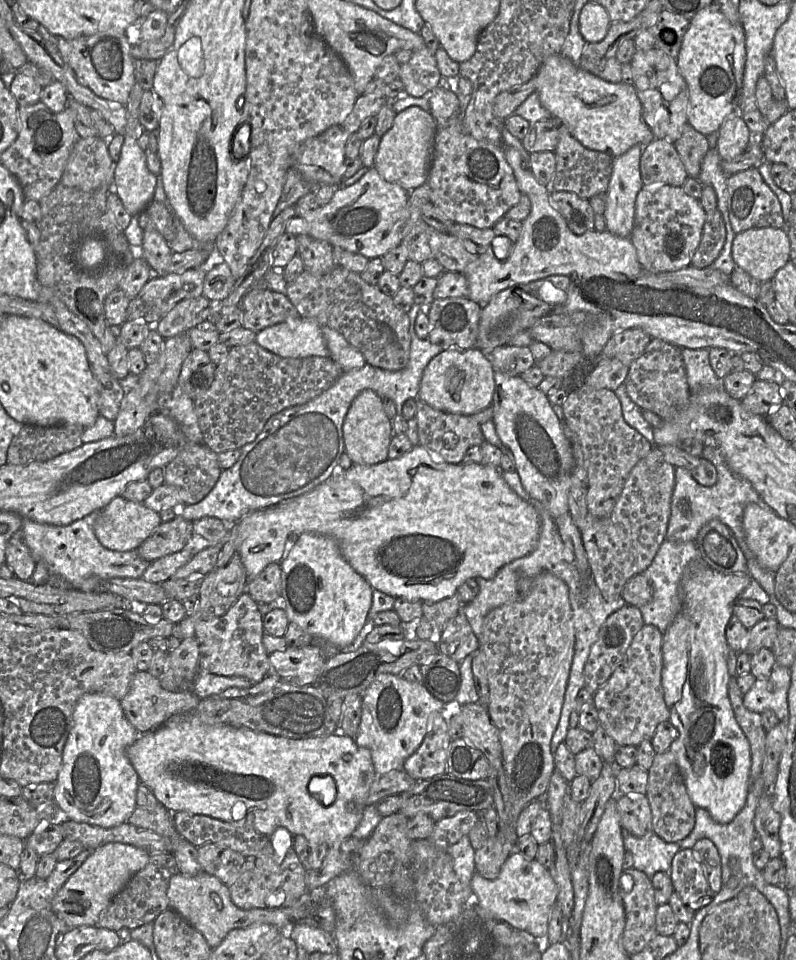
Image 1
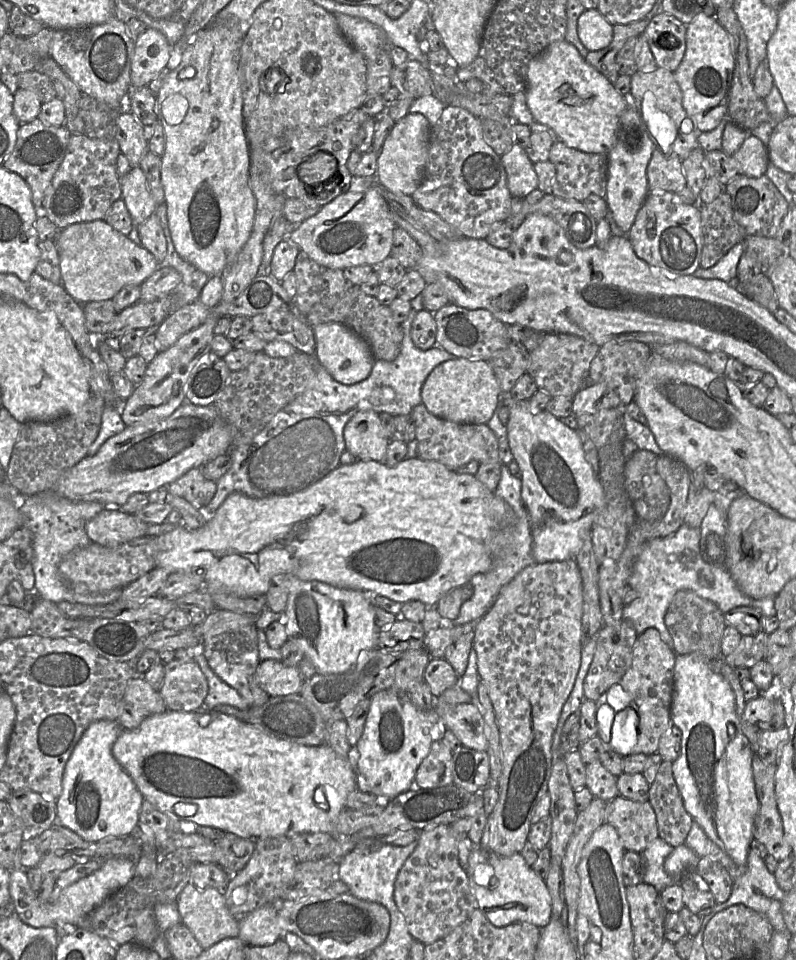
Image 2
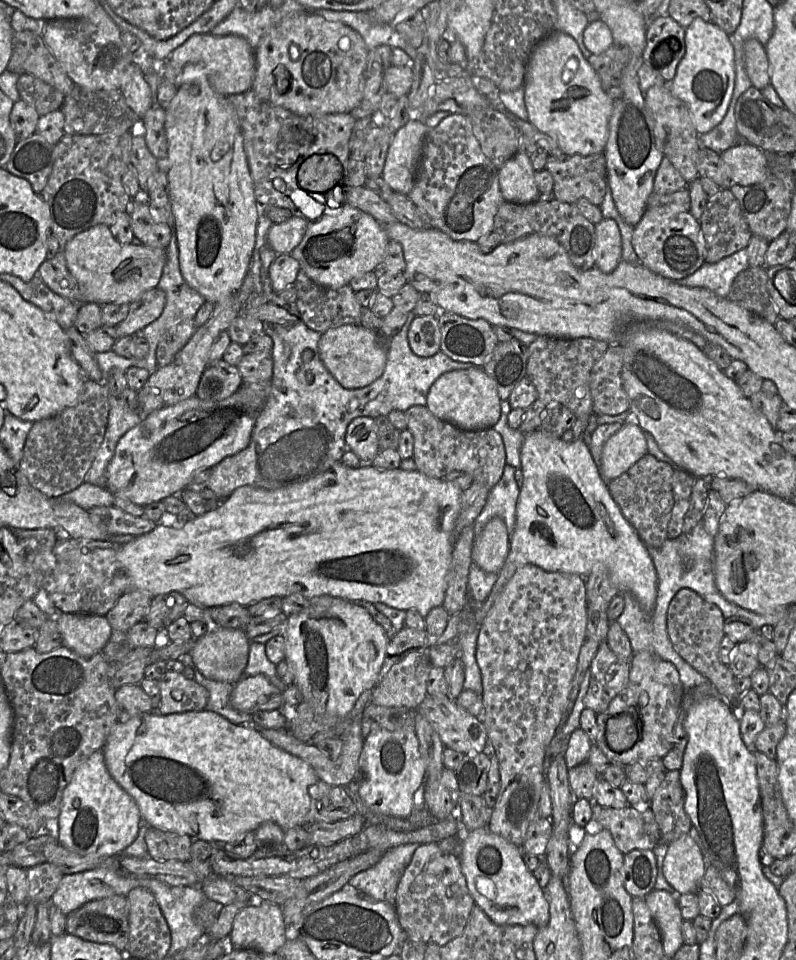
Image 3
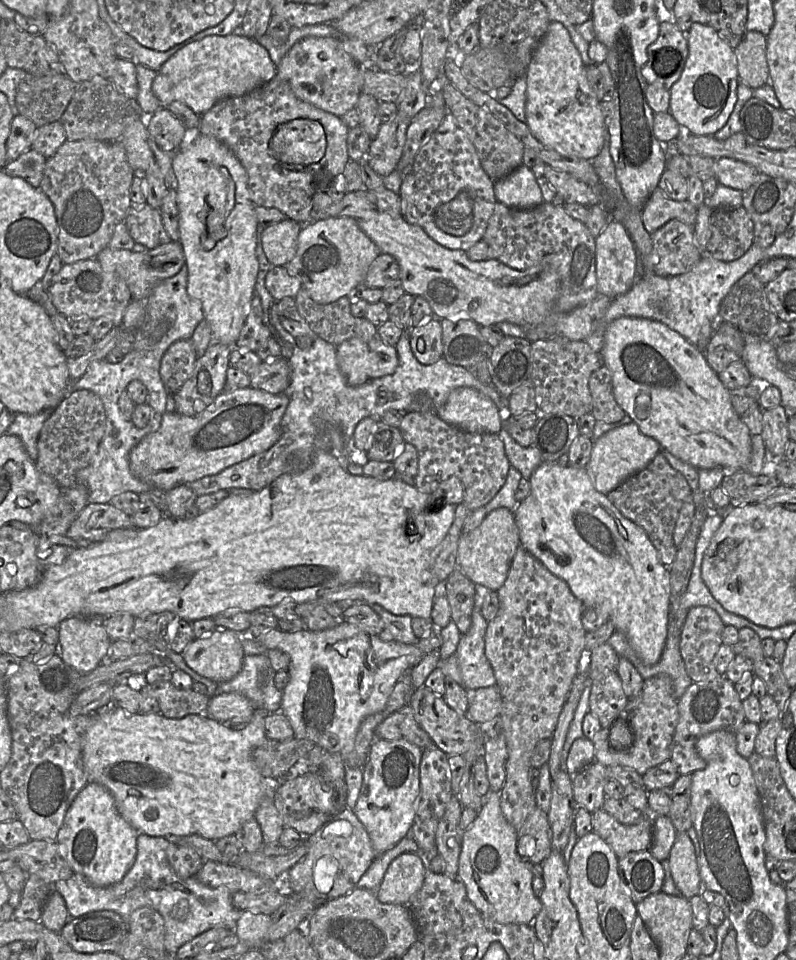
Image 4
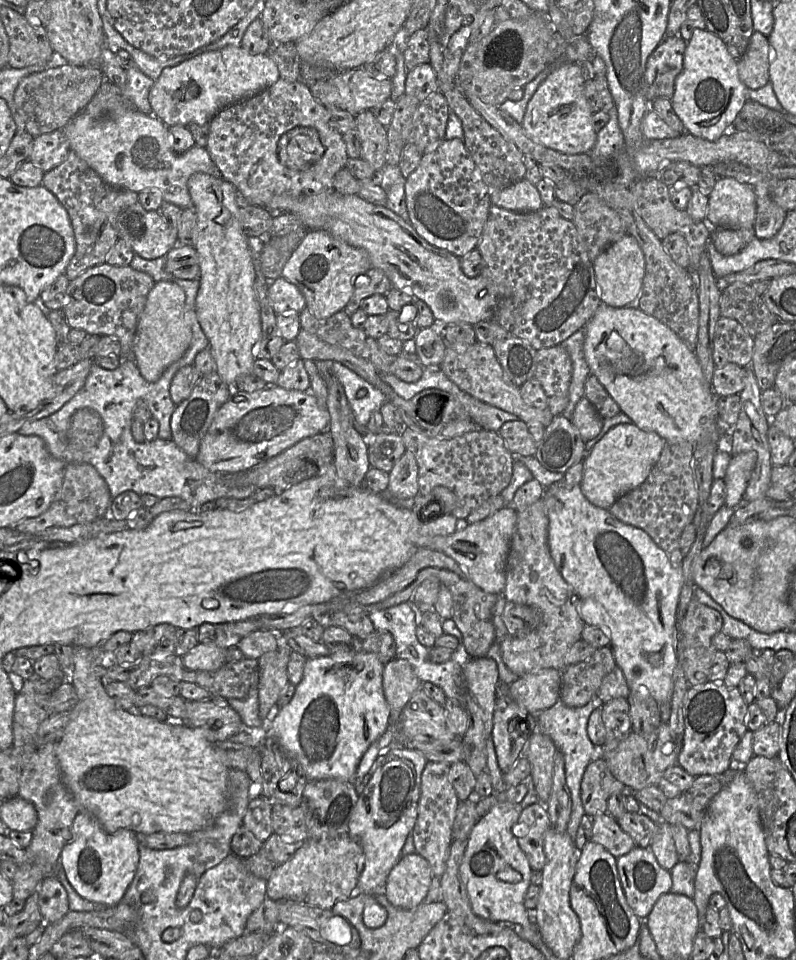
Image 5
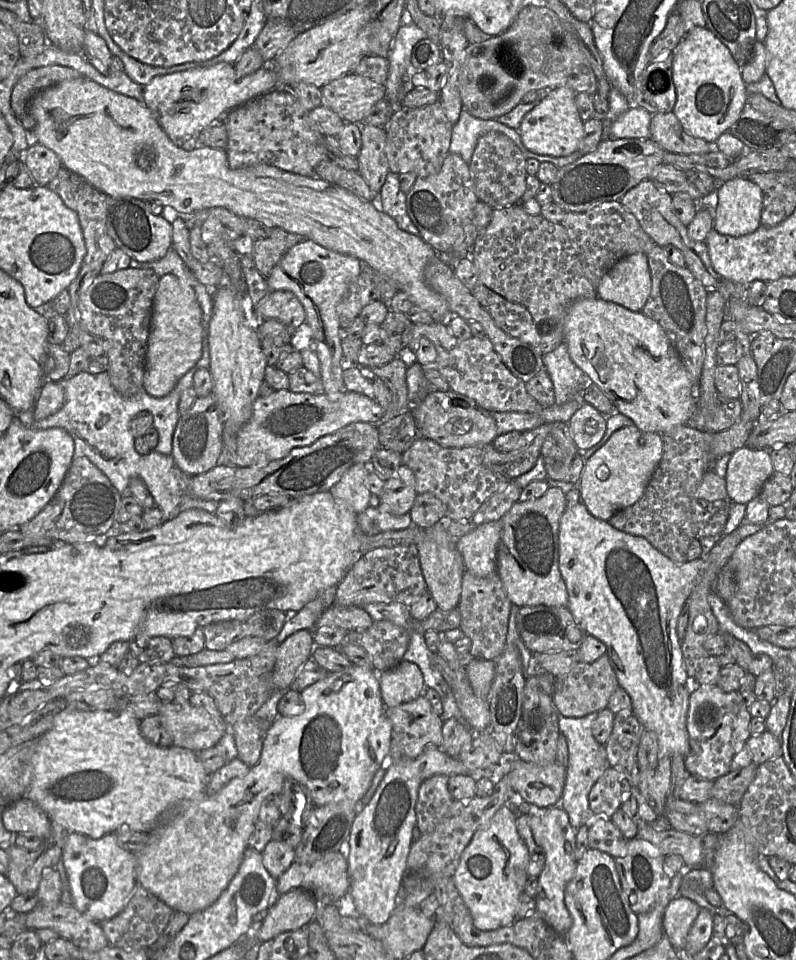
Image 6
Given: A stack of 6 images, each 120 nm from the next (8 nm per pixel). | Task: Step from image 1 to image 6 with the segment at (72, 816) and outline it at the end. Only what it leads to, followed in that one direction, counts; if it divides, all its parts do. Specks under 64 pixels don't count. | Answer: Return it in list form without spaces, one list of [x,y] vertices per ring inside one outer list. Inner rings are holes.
[[[116,832],[99,839],[82,833],[68,833],[62,861],[72,890],[73,906],[88,920],[101,923],[126,907],[137,883],[137,855],[119,844]]]

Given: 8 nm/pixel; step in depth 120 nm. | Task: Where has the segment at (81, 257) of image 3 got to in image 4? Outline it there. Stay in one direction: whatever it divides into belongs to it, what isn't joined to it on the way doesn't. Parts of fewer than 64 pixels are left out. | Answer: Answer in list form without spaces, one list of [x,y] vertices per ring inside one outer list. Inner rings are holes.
[[[171,241],[145,252],[104,248],[95,258],[102,269],[121,277],[129,287],[132,300],[147,299],[154,287],[162,280],[176,275],[186,263],[185,253],[180,242]]]

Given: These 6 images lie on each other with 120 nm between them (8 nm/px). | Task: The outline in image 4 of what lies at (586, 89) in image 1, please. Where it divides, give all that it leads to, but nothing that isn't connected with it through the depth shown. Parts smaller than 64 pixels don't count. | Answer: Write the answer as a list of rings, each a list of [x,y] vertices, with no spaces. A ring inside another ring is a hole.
[[[550,22],[533,52],[526,80],[525,122],[532,134],[562,154],[593,160],[603,148],[607,119],[588,82],[586,65],[562,23]]]

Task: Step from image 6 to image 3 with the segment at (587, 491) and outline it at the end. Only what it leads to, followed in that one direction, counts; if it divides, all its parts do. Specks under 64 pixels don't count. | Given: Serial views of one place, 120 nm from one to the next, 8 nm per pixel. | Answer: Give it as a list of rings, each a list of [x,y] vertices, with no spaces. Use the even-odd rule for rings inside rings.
[[[624,423],[603,446],[600,475],[605,481],[612,481],[647,453],[647,442],[642,428],[638,424]]]

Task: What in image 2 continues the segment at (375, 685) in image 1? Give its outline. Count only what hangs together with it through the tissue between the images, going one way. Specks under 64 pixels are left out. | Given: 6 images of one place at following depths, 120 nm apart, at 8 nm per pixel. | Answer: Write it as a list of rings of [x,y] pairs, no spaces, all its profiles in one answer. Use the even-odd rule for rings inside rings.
[[[458,685],[437,697],[436,707],[428,711],[415,707],[408,693],[398,693],[391,689],[381,690],[369,700],[363,734],[356,744],[359,753],[357,775],[365,779],[369,792],[377,796],[376,804],[385,808],[391,799],[410,789],[418,766],[428,755],[437,726],[442,726],[437,704],[455,706],[473,700]]]

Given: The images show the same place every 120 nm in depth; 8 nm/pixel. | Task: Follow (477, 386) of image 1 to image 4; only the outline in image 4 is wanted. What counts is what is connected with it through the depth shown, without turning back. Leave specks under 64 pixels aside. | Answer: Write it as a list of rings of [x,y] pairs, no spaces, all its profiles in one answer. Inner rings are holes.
[[[469,387],[454,389],[436,415],[445,423],[469,433],[498,434],[502,428],[500,411],[495,403]]]

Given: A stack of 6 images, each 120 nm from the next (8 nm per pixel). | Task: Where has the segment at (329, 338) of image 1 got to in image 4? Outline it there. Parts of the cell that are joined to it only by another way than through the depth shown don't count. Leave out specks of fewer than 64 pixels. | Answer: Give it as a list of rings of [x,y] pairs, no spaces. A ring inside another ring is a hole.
[[[380,336],[368,342],[351,338],[336,346],[339,368],[351,386],[395,372],[399,358],[395,346],[385,344]]]

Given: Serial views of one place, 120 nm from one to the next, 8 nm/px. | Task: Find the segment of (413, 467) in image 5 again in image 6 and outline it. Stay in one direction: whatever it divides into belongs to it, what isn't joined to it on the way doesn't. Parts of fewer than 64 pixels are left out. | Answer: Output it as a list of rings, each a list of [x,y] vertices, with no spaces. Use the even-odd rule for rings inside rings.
[[[401,464],[385,481],[382,493],[372,502],[372,506],[378,506],[380,510],[392,515],[401,516],[410,512],[417,495],[413,471]]]

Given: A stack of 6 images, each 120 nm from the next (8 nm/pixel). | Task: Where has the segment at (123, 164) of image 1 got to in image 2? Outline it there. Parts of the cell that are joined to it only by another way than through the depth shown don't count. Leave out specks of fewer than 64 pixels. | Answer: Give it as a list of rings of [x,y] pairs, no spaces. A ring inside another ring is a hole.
[[[136,166],[119,180],[121,199],[124,200],[133,225],[139,225],[154,213],[157,206],[150,194],[145,174],[140,166]]]

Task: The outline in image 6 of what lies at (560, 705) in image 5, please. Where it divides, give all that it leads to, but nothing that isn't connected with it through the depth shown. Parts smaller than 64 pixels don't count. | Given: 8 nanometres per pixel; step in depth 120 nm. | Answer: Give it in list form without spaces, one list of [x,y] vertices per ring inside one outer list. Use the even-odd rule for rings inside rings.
[[[558,713],[559,731],[566,737],[568,746],[566,782],[560,805],[567,812],[574,829],[578,829],[585,823],[588,815],[593,814],[589,808],[589,793],[597,780],[611,767],[605,745],[599,743],[592,734],[592,724],[596,717],[597,713],[580,718],[565,717]]]

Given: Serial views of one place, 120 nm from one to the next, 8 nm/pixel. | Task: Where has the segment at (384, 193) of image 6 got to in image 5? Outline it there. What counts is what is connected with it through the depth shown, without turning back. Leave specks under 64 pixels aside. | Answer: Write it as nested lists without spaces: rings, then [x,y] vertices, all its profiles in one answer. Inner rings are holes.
[[[385,165],[378,173],[378,184],[387,194],[386,207],[409,223],[409,215],[405,200],[406,178],[399,166]]]

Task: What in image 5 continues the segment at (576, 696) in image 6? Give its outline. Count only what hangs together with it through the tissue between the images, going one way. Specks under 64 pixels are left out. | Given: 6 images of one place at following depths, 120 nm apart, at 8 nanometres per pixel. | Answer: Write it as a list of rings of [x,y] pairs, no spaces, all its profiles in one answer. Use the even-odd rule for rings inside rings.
[[[610,646],[561,671],[559,700],[571,708],[582,707],[598,693],[602,680],[616,667]]]

